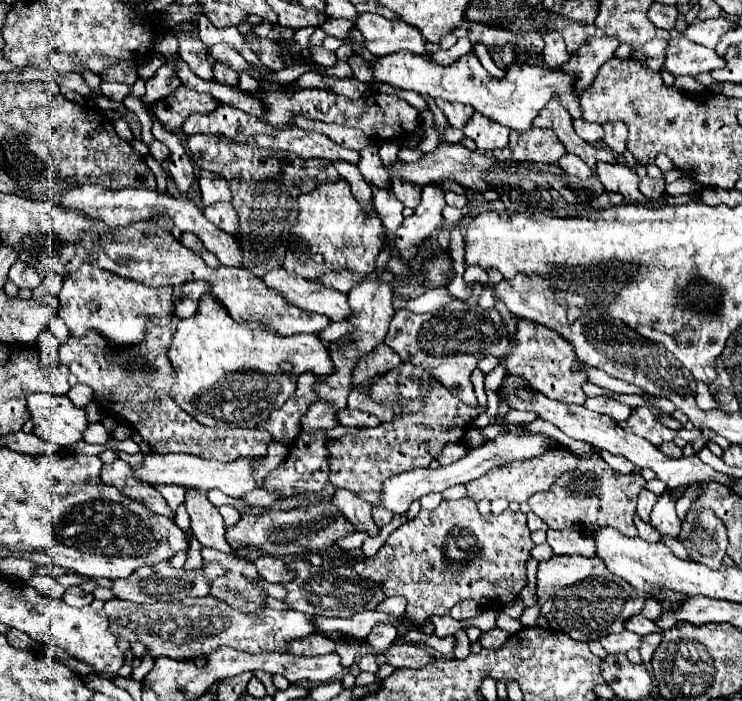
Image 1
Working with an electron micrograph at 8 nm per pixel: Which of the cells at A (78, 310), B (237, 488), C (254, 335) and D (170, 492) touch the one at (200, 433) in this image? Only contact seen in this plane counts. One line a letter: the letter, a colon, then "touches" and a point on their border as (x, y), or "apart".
A: touches (123, 345)
B: touches (200, 456)
C: touches (181, 406)
D: apart

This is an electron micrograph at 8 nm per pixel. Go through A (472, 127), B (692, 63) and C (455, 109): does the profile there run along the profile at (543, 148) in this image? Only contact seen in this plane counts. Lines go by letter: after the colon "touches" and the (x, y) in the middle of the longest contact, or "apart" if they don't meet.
A: touches (508, 140)
B: apart
C: apart

